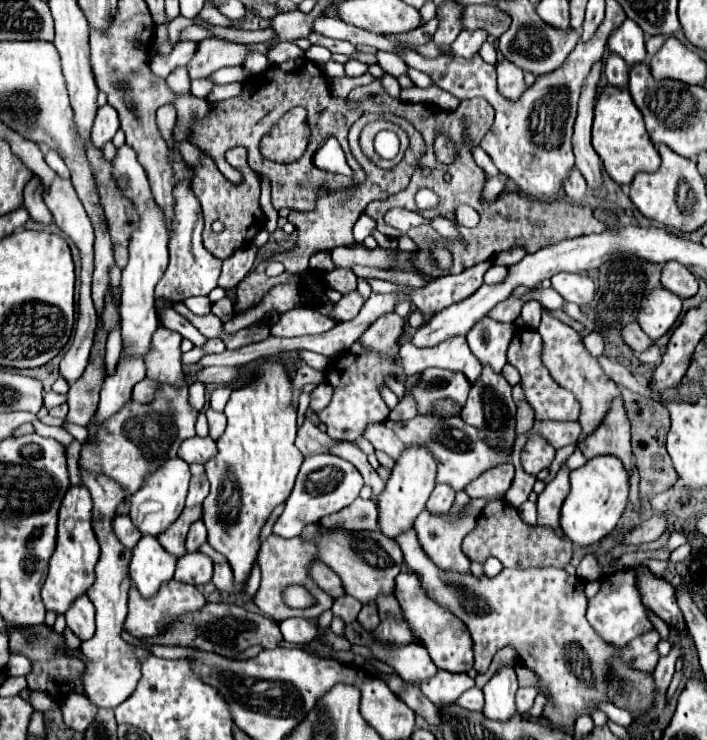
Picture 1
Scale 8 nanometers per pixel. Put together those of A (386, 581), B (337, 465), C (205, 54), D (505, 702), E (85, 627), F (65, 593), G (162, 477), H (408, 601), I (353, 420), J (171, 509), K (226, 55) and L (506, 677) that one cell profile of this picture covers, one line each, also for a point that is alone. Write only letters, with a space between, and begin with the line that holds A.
A
B
C K
D L
E
F
G J
H
I

